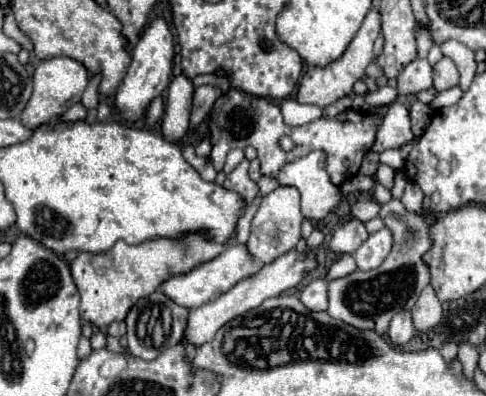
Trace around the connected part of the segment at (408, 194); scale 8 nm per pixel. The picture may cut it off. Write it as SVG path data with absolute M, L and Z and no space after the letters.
M409 180L407 186L405 186L405 194L403 194L403 198L401 198L401 202L405 204L405 208L411 210L411 212L421 212L423 198L425 198L425 194L423 194L423 190L419 188L419 184Z

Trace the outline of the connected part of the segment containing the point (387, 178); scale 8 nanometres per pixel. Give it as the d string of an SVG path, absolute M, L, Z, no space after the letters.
M381 164L379 166L379 170L377 170L377 180L385 186L385 188L393 188L393 176L395 176L395 172L393 172L393 168L391 166L385 166L385 164Z

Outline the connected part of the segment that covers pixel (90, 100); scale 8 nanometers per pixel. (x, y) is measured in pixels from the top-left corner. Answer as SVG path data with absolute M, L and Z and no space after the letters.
M93 76L93 78L91 78L91 82L87 84L85 92L83 92L83 98L81 98L81 104L83 104L87 110L91 110L91 108L95 108L95 106L99 104L97 86L99 86L99 76Z

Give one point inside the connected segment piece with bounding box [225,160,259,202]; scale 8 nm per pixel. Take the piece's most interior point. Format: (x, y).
(238, 181)

